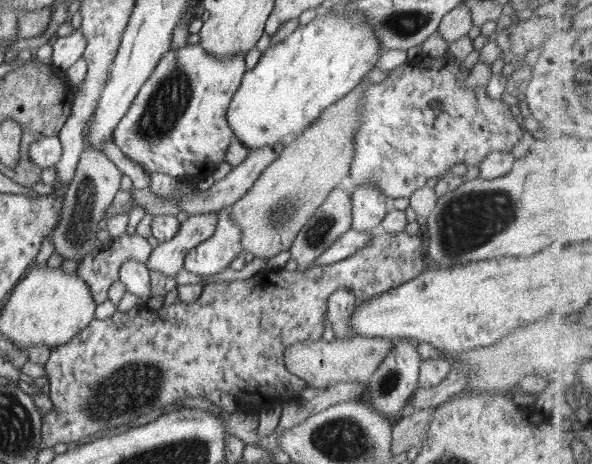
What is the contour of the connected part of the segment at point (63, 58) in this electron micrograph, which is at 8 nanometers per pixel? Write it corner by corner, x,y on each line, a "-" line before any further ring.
80,28
69,36
53,37
50,43
53,47
52,66
62,70
67,70
83,57
86,49
86,39

